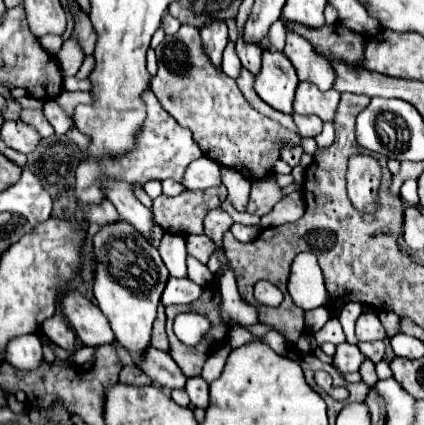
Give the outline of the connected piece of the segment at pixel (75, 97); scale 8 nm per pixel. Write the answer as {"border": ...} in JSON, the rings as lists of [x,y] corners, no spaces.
{"border":[[[62,91],[56,101],[66,109],[66,113],[72,117],[72,109],[74,105],[80,105],[80,103],[94,103],[94,97],[90,93],[68,93],[68,91]]]}

